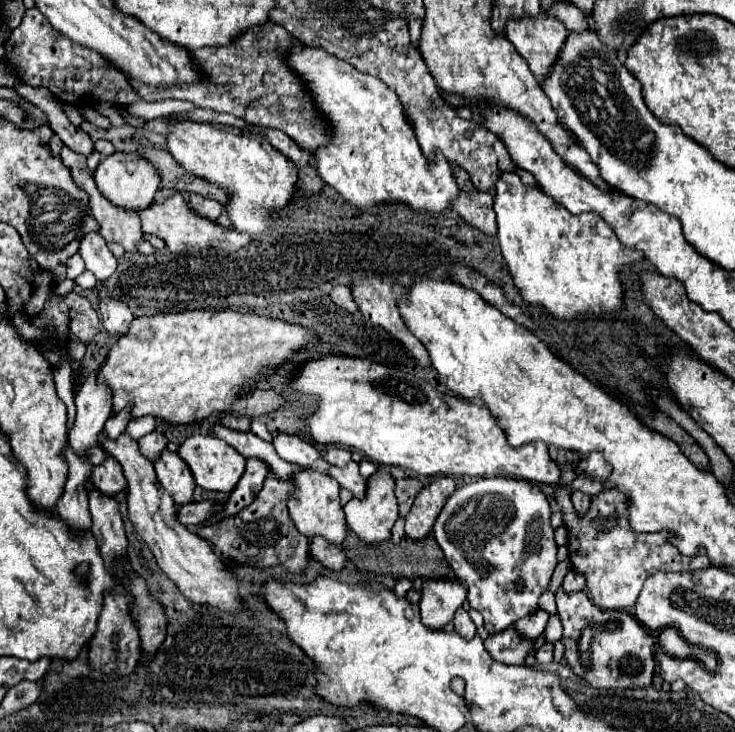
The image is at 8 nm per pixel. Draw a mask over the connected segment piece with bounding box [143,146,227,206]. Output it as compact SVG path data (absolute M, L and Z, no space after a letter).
M149 146L143 148L143 156L149 158L155 168L161 174L161 186L163 188L171 188L177 192L195 192L201 194L205 198L213 198L217 202L221 202L223 206L227 204L227 194L223 194L223 190L219 190L219 186L211 186L211 182L203 182L203 178L195 178L195 174L187 174L187 170L183 170L175 158L171 158L171 154L167 150Z

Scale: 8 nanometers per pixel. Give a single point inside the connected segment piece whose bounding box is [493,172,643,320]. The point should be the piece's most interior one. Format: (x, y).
(570, 265)

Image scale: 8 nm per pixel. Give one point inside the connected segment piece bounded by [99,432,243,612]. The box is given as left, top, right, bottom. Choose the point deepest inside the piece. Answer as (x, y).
(189, 561)

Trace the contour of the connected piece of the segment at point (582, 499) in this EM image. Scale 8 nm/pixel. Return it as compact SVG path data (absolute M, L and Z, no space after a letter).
M573 492L571 494L571 502L573 502L573 508L575 512L581 516L585 516L587 508L589 508L589 502L591 502L591 496L589 494L583 494L583 492Z

